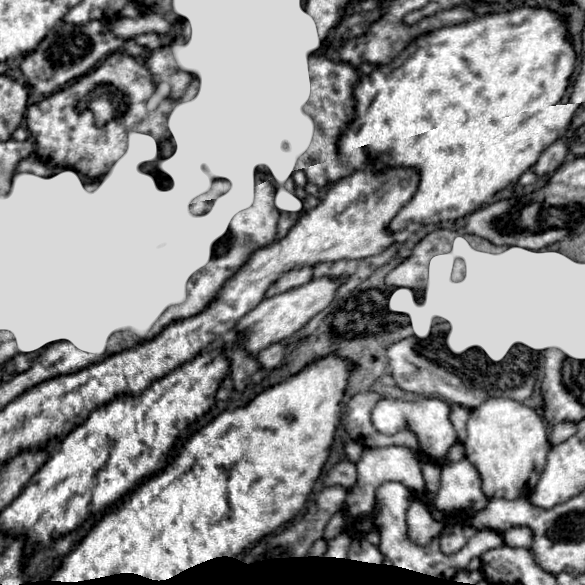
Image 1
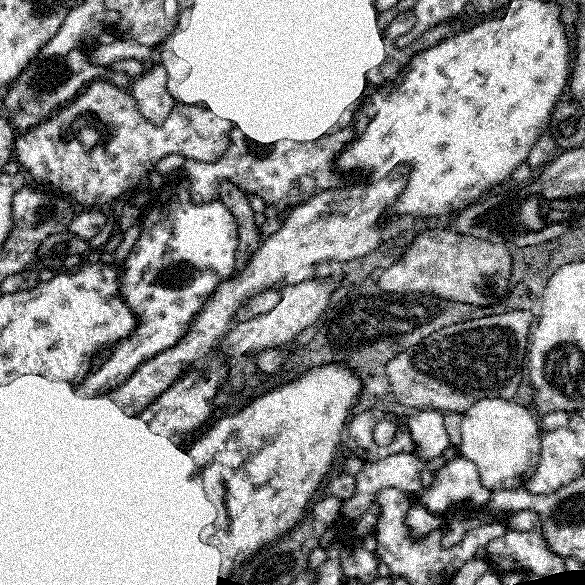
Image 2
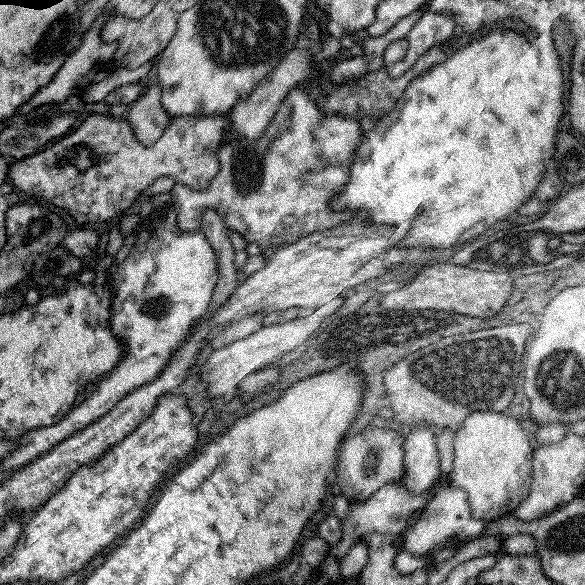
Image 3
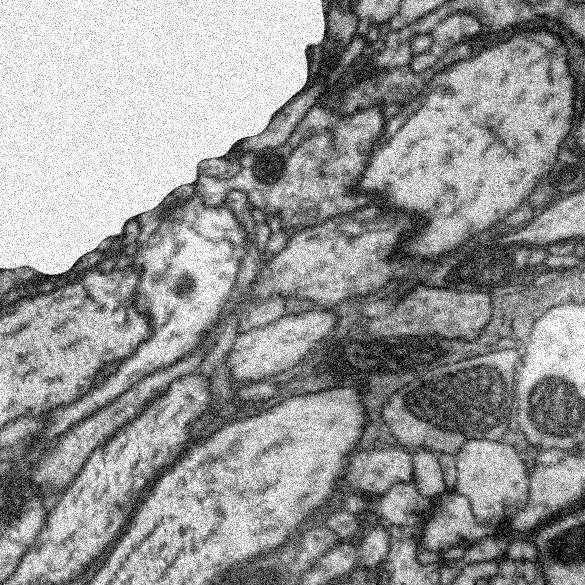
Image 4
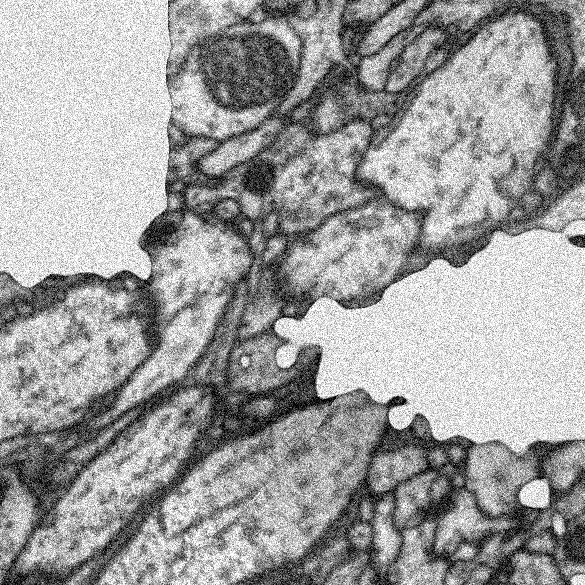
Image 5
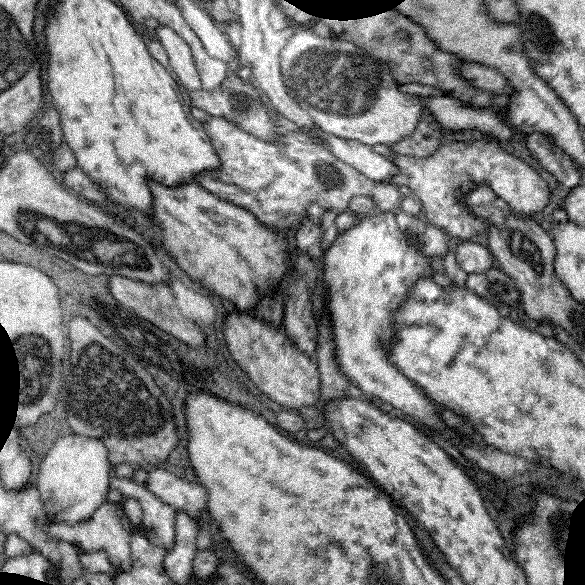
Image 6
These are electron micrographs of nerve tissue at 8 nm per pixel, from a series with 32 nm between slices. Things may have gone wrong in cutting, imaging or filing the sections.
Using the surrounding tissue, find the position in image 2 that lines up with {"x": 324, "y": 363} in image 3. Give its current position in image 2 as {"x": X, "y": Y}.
{"x": 334, "y": 348}

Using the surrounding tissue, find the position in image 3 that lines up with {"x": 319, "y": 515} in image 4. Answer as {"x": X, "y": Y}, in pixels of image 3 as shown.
{"x": 316, "y": 523}

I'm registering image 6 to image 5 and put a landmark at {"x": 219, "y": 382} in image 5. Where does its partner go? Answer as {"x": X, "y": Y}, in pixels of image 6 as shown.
{"x": 327, "y": 399}

